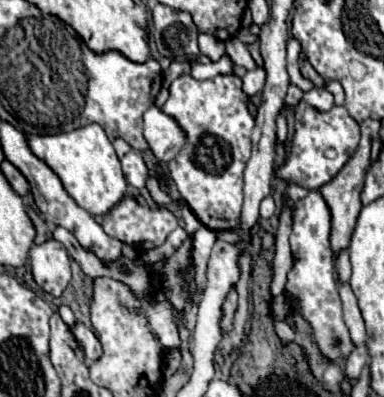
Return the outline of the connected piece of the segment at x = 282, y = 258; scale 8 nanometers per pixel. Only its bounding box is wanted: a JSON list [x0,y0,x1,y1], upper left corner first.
[271,206,293,296]

